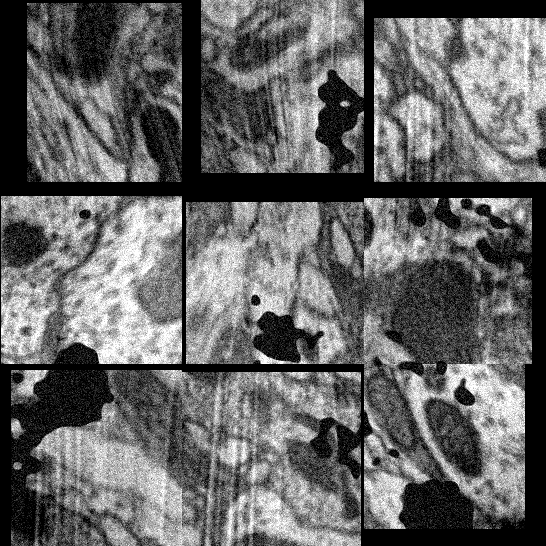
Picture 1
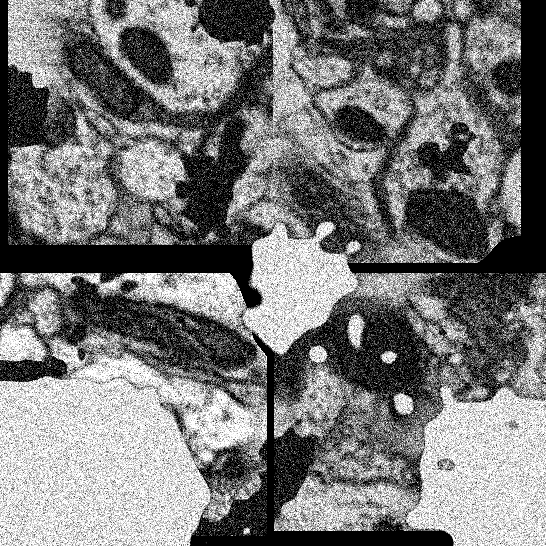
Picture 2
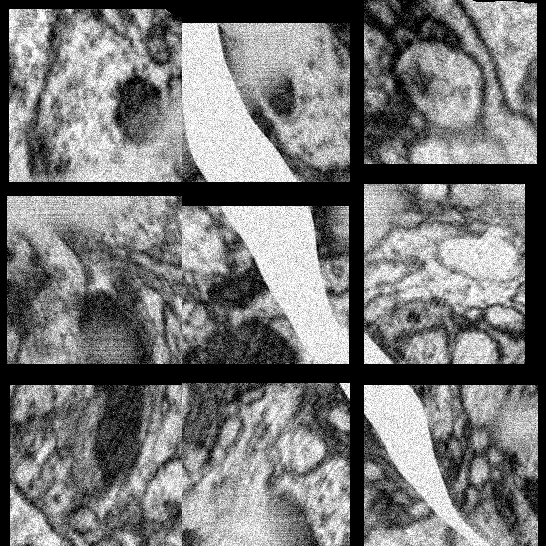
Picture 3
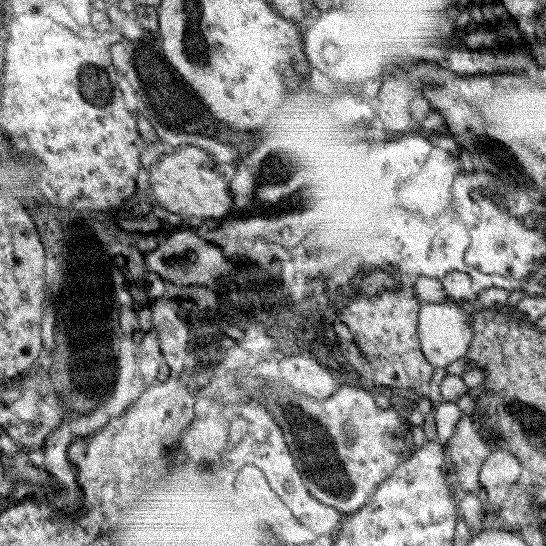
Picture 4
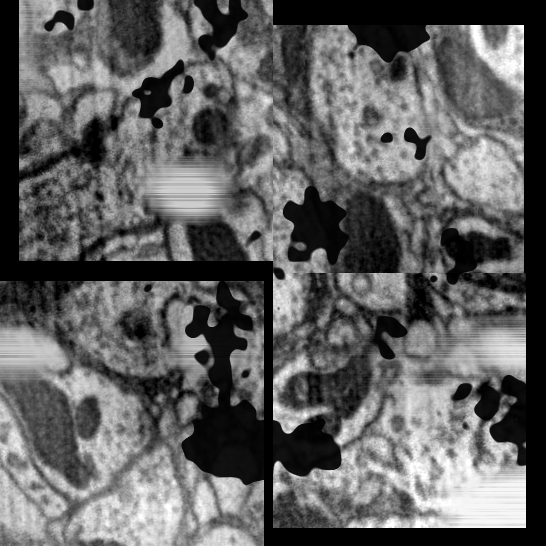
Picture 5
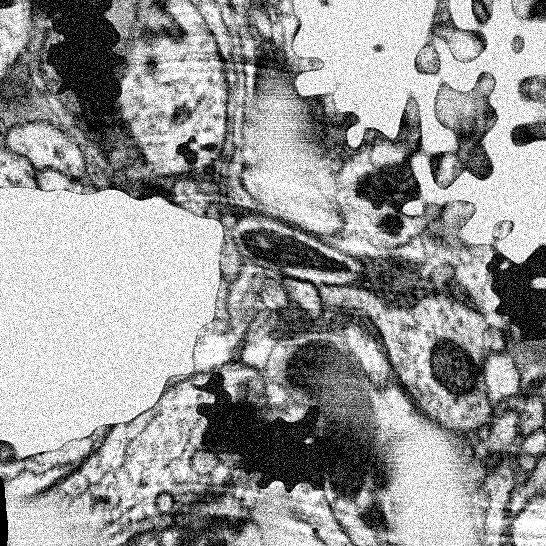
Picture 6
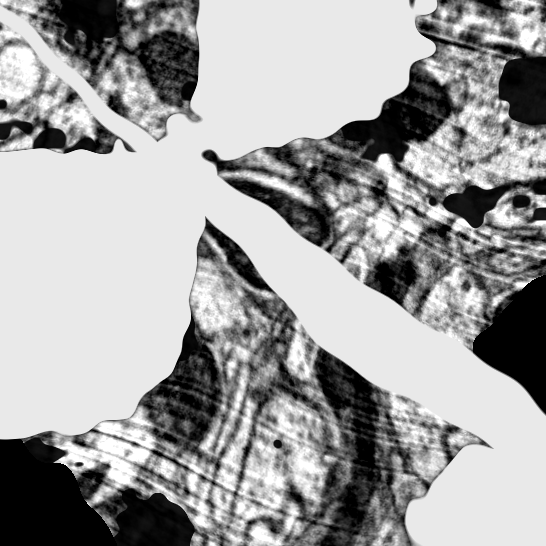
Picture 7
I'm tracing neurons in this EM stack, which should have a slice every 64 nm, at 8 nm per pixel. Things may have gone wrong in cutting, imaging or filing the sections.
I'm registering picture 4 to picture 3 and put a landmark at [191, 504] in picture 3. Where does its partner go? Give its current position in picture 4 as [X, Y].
[202, 424]

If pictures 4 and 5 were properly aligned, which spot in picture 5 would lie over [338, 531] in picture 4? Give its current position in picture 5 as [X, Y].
[68, 513]

